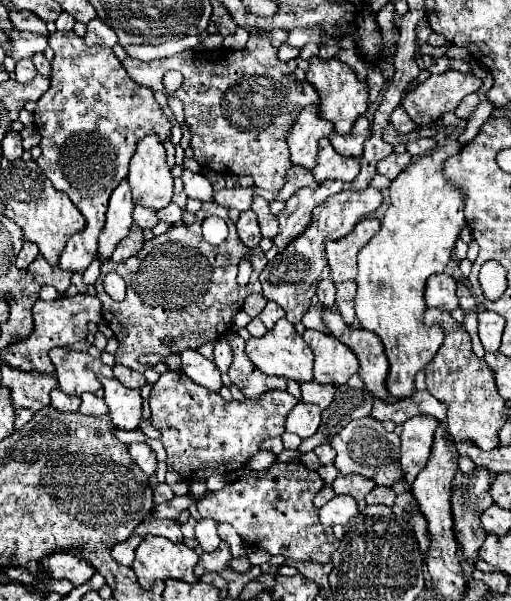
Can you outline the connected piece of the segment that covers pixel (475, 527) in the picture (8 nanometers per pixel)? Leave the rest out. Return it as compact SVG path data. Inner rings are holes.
M476 468L476 472L466 478L462 472L458 472L454 478L454 490L452 490L454 534L458 538L462 554L470 562L476 560L478 550L486 536L478 518L482 510L486 510L492 504L492 498L488 494L492 478L494 474L482 468Z

